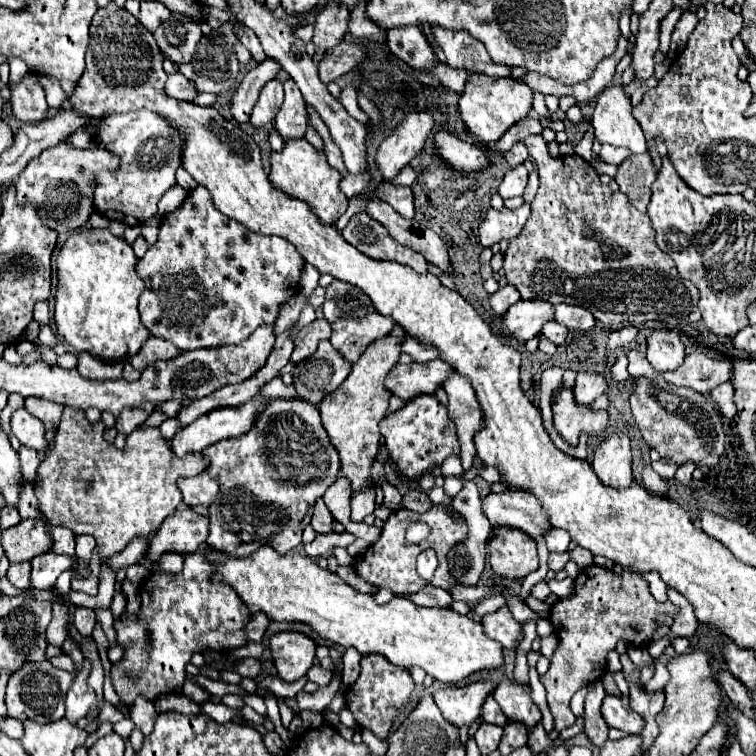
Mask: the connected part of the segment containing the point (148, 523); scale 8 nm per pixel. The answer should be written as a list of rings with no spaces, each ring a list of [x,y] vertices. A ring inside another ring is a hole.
[[[66,406],[54,436],[54,446],[38,466],[34,492],[38,510],[52,526],[64,526],[74,534],[92,534],[100,556],[110,558],[126,548],[134,536],[154,536],[164,518],[174,514],[180,506],[182,494],[176,480],[180,476],[206,472],[210,462],[202,454],[178,458],[158,428],[134,430],[126,436],[126,446],[116,450],[102,438],[102,432],[94,432],[104,428],[102,422],[88,422],[78,408]],[[74,430],[80,432],[74,434]],[[88,484],[92,484],[90,490]]]

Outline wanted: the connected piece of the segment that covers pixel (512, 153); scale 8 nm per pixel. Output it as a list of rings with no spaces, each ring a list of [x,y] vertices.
[[[522,142],[514,144],[514,148],[504,154],[504,160],[510,164],[510,168],[516,168],[516,166],[524,164],[526,158],[528,158],[528,152],[526,152],[526,146]]]

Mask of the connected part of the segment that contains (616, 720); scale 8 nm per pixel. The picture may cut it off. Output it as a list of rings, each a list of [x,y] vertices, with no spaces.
[[[614,696],[604,698],[602,716],[610,728],[618,728],[626,734],[640,734],[640,730],[644,728],[644,718],[638,712],[624,708],[620,698]]]

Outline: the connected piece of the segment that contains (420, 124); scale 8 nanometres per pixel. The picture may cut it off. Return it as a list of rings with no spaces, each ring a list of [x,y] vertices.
[[[428,110],[408,114],[394,128],[394,132],[382,142],[376,154],[376,164],[384,180],[392,180],[422,152],[432,128],[434,116]]]

